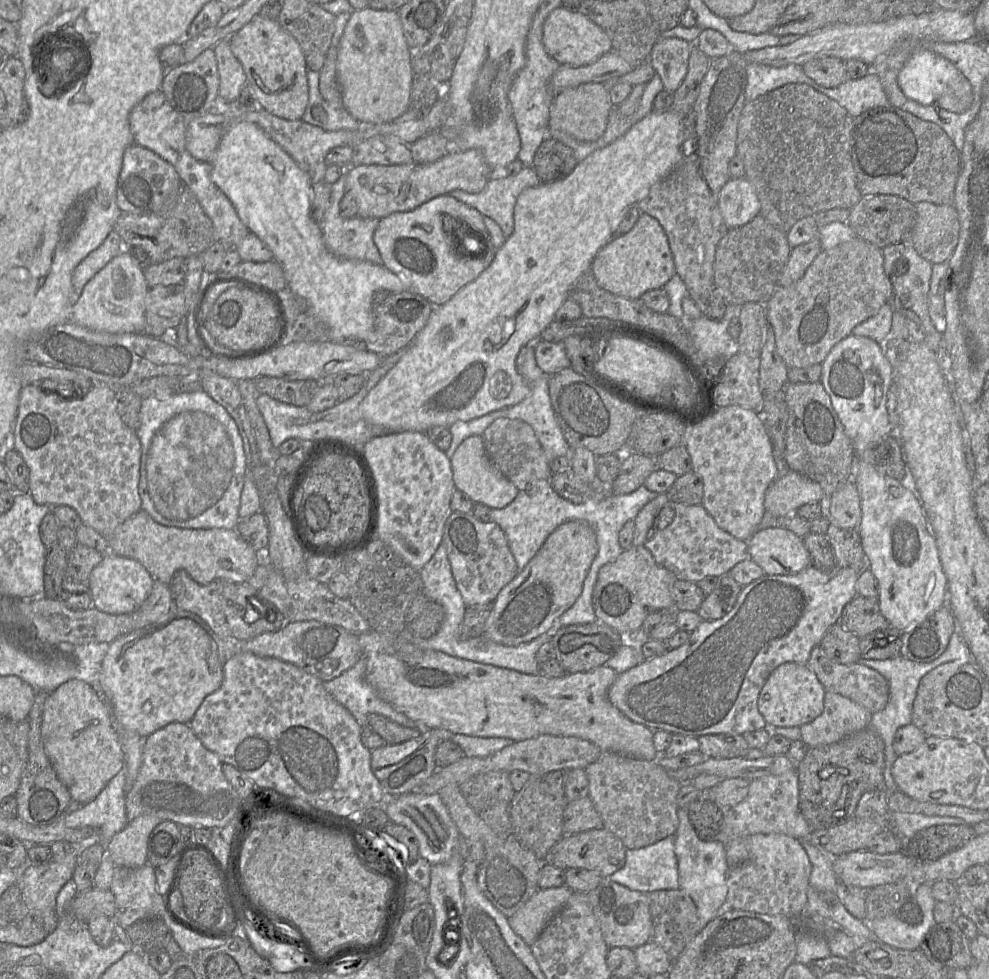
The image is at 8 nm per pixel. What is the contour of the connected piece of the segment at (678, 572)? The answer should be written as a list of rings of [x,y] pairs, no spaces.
[[[669,500],[665,506],[674,510],[674,519],[663,529],[652,530],[651,528],[644,546],[651,552],[656,563],[671,571],[677,579],[697,583],[707,576],[722,576],[727,574],[737,563],[750,559],[751,556],[747,542],[739,540],[722,530],[703,505],[685,505]]]

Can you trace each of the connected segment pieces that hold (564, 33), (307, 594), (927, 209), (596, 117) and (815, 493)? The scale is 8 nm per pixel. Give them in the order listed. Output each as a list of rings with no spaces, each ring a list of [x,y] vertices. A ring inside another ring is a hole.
[[[562,7],[554,9],[546,18],[542,42],[546,52],[560,65],[574,67],[591,64],[612,51],[611,39],[598,25],[586,16]]]
[[[270,566],[268,577],[258,594],[262,599],[274,605],[283,614],[286,622],[315,620],[340,626],[354,634],[362,634],[372,630],[367,620],[361,616],[349,599],[337,597],[325,584],[308,575],[296,580],[288,580],[281,572]]]
[[[922,201],[916,204],[916,210],[916,223],[910,234],[913,247],[932,264],[948,261],[956,249],[960,234],[960,221],[955,206]]]
[[[585,83],[567,88],[556,95],[549,110],[549,128],[560,130],[576,140],[593,142],[605,133],[613,105],[604,83]]]
[[[791,470],[768,487],[764,508],[777,517],[792,516],[799,507],[810,502],[820,502],[824,496],[825,493],[817,482]]]

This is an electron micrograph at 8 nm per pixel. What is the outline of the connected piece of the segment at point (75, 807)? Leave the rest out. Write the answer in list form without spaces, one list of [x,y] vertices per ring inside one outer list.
[[[127,766],[109,781],[100,794],[87,804],[73,801],[64,813],[64,825],[70,829],[91,827],[96,829],[98,840],[108,842],[127,824],[125,809]]]

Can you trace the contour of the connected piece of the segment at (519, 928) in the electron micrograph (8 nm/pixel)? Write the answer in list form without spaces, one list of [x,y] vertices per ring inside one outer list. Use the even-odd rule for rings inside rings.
[[[565,885],[539,889],[522,908],[508,919],[511,929],[528,946],[531,946],[572,894],[573,891]]]

